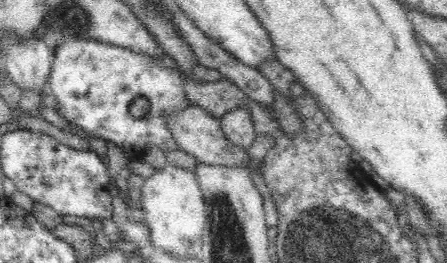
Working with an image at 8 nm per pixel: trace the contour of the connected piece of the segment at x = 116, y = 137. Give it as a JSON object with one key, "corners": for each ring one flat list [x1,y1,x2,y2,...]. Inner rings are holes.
{"corners":[[72,27,64,28,61,33,64,43,56,47,52,54,52,72,48,78,48,86,52,87,51,94,54,94,58,102,56,111,59,114,64,116,72,126,122,147,130,159,140,158,146,147,154,145,158,146,164,154,169,150,180,149,173,140,165,121,170,111,190,105,183,89,183,80,178,72,170,70,168,65,161,61,162,58,152,58,143,52,134,52,129,48,87,38],[140,96,147,98,149,109,142,118,134,118,130,114,130,106,134,98]]}

